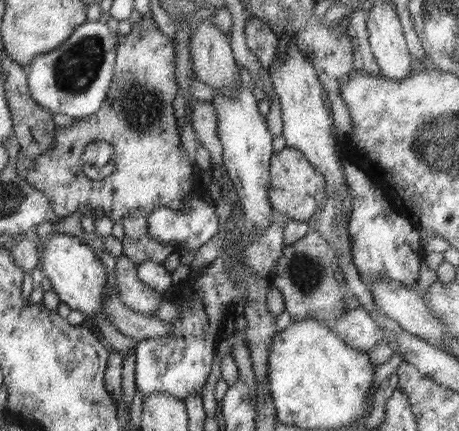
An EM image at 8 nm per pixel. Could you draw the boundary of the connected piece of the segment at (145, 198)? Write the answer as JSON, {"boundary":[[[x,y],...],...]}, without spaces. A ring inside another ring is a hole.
{"boundary":[[[143,16],[140,22],[132,25],[127,35],[117,36],[117,56],[113,66],[113,82],[109,86],[107,98],[101,110],[93,116],[78,119],[64,128],[58,127],[55,132],[55,144],[49,151],[45,151],[33,160],[30,169],[25,174],[27,182],[35,189],[42,190],[53,201],[53,211],[57,217],[62,218],[73,215],[84,208],[95,210],[103,208],[115,224],[124,228],[122,249],[125,256],[130,257],[137,266],[147,261],[163,265],[169,254],[173,252],[173,245],[160,243],[150,233],[149,216],[159,206],[179,209],[191,194],[205,197],[206,188],[202,180],[191,172],[191,162],[185,156],[179,140],[177,120],[173,114],[173,101],[177,97],[177,80],[175,64],[177,54],[173,54],[173,44],[167,34],[163,34],[153,17]],[[104,140],[113,146],[114,169],[102,180],[92,180],[82,171],[82,154],[89,143]]]}

